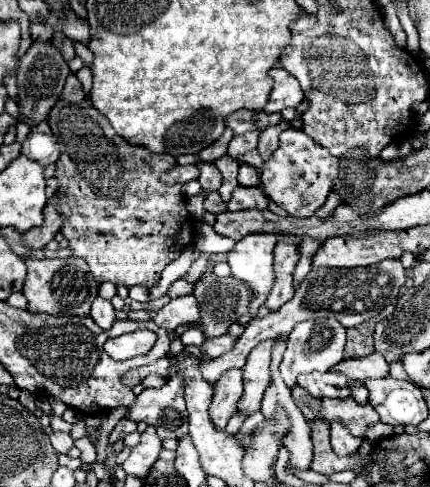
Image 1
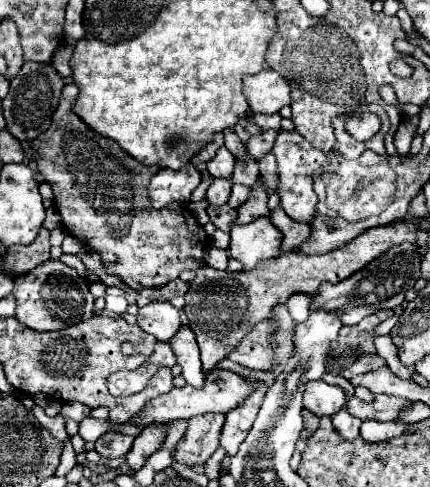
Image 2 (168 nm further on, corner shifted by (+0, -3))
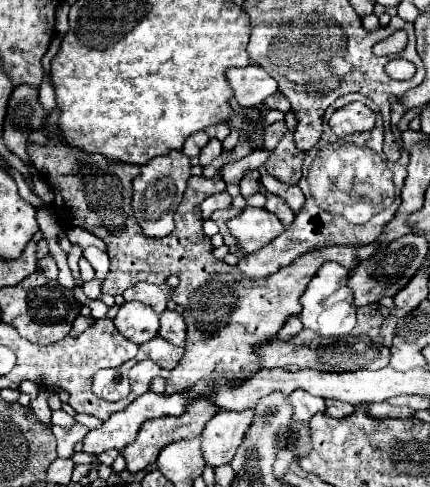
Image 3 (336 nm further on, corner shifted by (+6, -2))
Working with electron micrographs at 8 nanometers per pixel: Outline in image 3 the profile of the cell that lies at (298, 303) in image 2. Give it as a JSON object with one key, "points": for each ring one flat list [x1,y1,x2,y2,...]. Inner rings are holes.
{"points":[[291,316,291,318,285,322,285,326,279,330,279,338,289,338,289,334,297,334,301,328,303,328,303,326,301,326,299,316]]}

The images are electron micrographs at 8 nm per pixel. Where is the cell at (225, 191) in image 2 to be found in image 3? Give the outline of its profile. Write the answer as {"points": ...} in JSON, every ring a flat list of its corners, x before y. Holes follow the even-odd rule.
{"points":[[219,192,219,194,213,194,213,196,207,196,201,204,201,210,203,210,203,218,209,218,215,210,221,210,221,208,229,208,231,206,231,196,227,192]]}

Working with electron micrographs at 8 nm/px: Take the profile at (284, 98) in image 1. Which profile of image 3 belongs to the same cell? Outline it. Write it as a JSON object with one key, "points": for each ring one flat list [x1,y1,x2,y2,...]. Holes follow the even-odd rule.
{"points":[[255,64,245,68,229,68,227,80,235,90,235,100,243,108,259,106,277,92,275,78,271,78,261,66]]}

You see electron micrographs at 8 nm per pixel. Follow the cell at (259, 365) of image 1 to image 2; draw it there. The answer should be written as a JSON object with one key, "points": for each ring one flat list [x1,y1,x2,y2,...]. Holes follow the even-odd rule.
{"points":[[255,379,253,387,255,387,255,391,245,399,245,403,225,415,225,425,223,425,223,431,219,437,219,445,225,449,227,457,233,457,237,453,239,445,247,437,247,433,257,417,257,411,263,403,263,395,267,393,267,385,259,379]]}

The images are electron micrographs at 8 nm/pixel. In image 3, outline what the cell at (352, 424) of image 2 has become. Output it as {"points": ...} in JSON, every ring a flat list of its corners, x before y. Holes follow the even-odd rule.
{"points":[[327,400,327,414,329,414,331,418,341,420,341,418,351,416,353,412,355,412,355,408,353,408,351,404,347,404,347,402,341,402,341,400]]}

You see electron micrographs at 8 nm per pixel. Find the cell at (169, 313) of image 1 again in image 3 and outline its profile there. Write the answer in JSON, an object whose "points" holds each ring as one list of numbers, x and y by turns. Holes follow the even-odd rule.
{"points":[[125,302,113,318,113,324,121,334,125,334,125,338,143,344,149,338,157,336,159,314,153,310,153,306,141,302]]}

